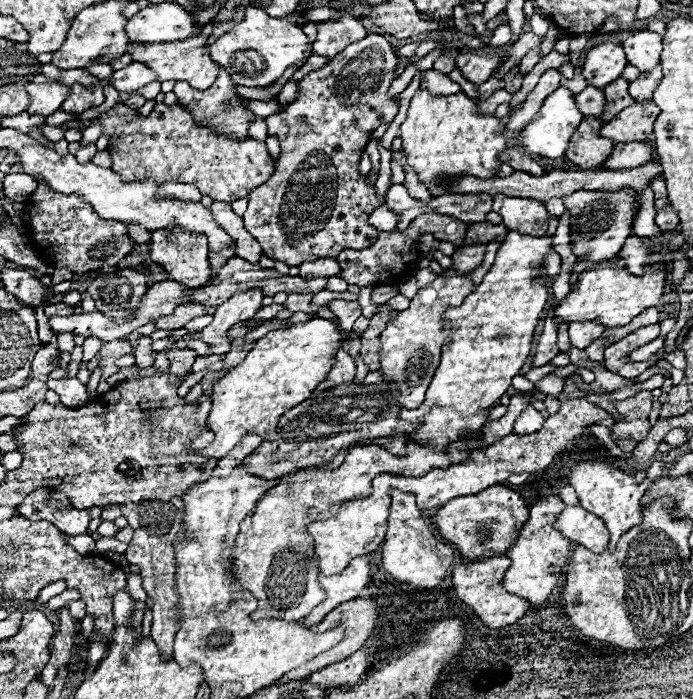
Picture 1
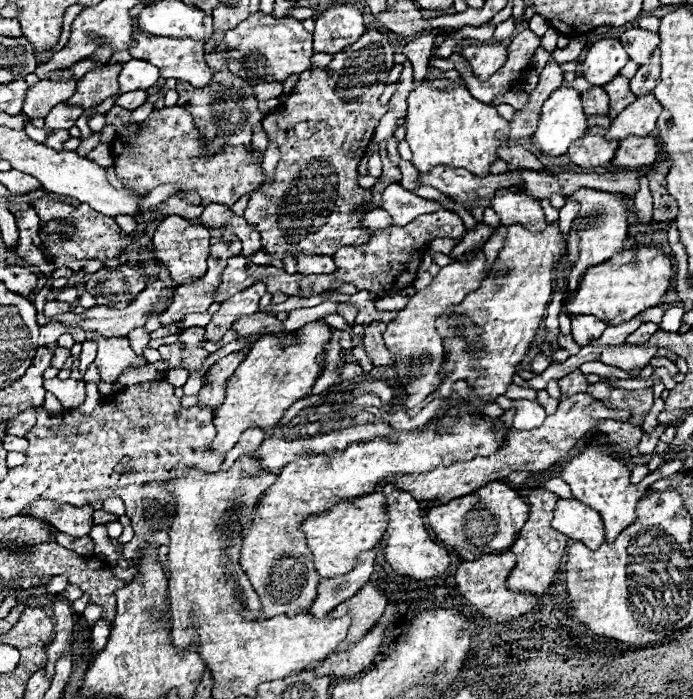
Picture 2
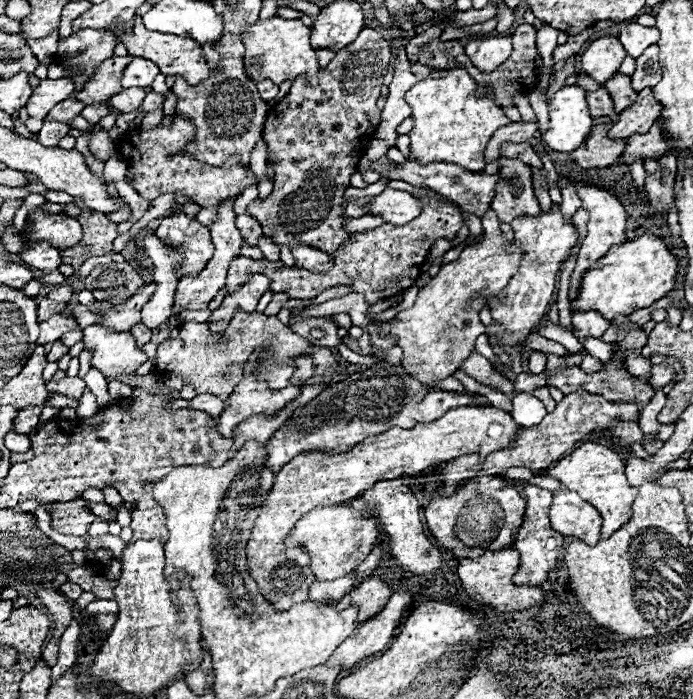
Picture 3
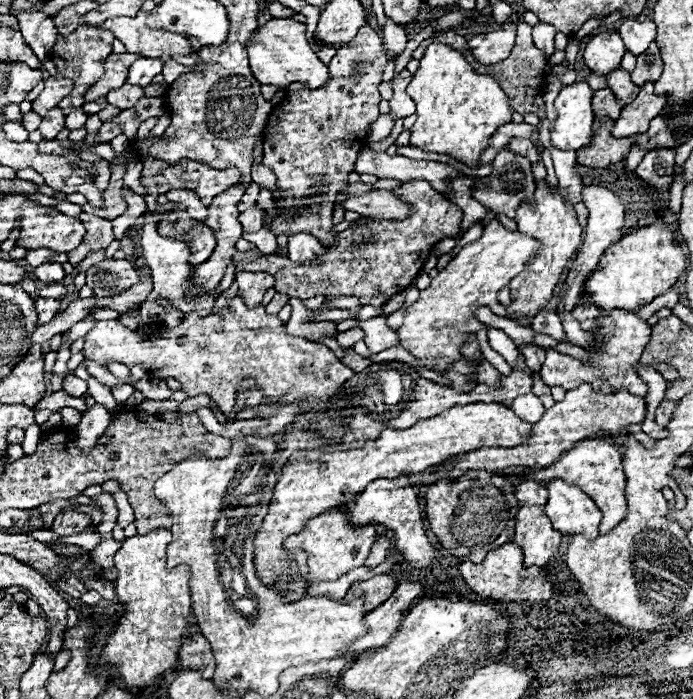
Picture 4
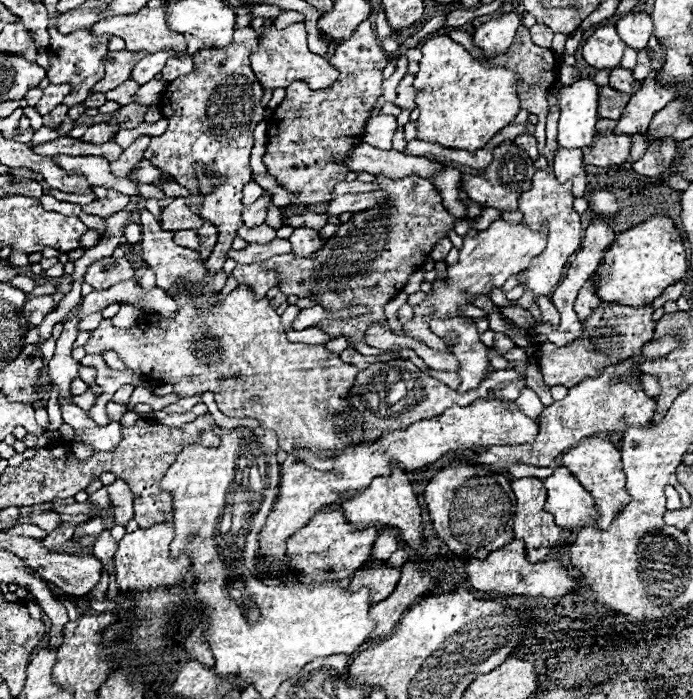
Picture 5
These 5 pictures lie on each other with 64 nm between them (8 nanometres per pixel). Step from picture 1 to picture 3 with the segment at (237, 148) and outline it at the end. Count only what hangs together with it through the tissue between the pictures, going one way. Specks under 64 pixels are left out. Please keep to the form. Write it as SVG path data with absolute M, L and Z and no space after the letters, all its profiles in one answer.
M172 116L172 124L164 126L164 128L152 128L148 132L140 132L140 130L132 130L130 134L124 132L118 138L118 150L124 158L124 162L128 164L128 168L134 170L134 188L138 190L140 196L154 200L160 194L174 194L174 192L184 192L188 196L192 196L200 206L214 206L220 200L226 200L230 196L238 196L242 194L244 188L256 184L256 178L250 170L244 170L238 158L230 158L228 162L224 162L224 166L216 168L216 166L208 166L202 164L186 154L180 154L184 150L184 144L190 142L194 138L194 128L190 124L190 120L186 118L178 118Z

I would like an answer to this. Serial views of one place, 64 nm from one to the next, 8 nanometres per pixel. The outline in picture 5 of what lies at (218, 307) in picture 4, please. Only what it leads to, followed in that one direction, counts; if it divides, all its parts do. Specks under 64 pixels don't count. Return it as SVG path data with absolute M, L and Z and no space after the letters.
M260 260L254 264L236 264L220 294L226 296L240 284L248 284L256 296L266 296L266 292L278 284L278 272L264 270Z

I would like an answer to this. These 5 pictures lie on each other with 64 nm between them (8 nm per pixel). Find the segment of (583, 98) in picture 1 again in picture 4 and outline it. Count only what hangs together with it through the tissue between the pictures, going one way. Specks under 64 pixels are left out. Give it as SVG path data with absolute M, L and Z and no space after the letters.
M610 88L594 92L592 108L594 108L596 118L610 118L610 120L618 120L618 112L622 112L622 104L618 104Z

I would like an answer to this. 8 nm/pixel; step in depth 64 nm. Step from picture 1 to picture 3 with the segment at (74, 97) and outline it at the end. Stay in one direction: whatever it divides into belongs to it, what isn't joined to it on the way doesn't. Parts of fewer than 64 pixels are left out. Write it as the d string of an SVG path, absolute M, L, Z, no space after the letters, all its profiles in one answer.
M130 54L128 56L112 56L110 60L104 60L96 74L84 84L84 88L76 94L78 100L84 104L96 104L96 102L106 102L112 94L122 90L120 78L126 68L134 60Z

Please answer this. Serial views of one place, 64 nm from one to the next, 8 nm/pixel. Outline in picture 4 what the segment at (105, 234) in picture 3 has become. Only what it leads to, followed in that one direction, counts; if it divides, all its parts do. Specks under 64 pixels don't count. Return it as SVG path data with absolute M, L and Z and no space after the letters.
M80 214L80 220L84 222L86 226L86 236L82 240L82 244L70 252L68 256L68 262L72 266L76 266L80 260L86 258L86 254L94 252L94 250L100 250L100 248L106 248L112 240L114 240L114 234L112 234L112 224L106 220L106 218L100 218L100 216L90 216L90 214Z

